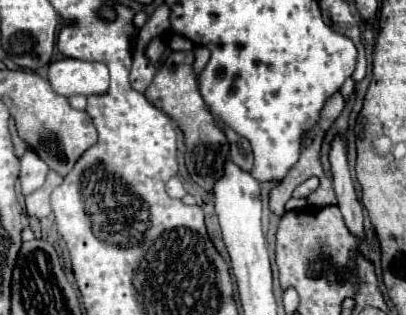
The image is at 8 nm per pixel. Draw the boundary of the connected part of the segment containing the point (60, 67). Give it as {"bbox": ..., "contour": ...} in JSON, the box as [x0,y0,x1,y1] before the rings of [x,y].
{"bbox":[47,58,109,96],"contour":[[[61,58],[49,64],[47,80],[61,96],[97,96],[109,88],[109,70],[101,62],[85,62],[75,58]]]}

